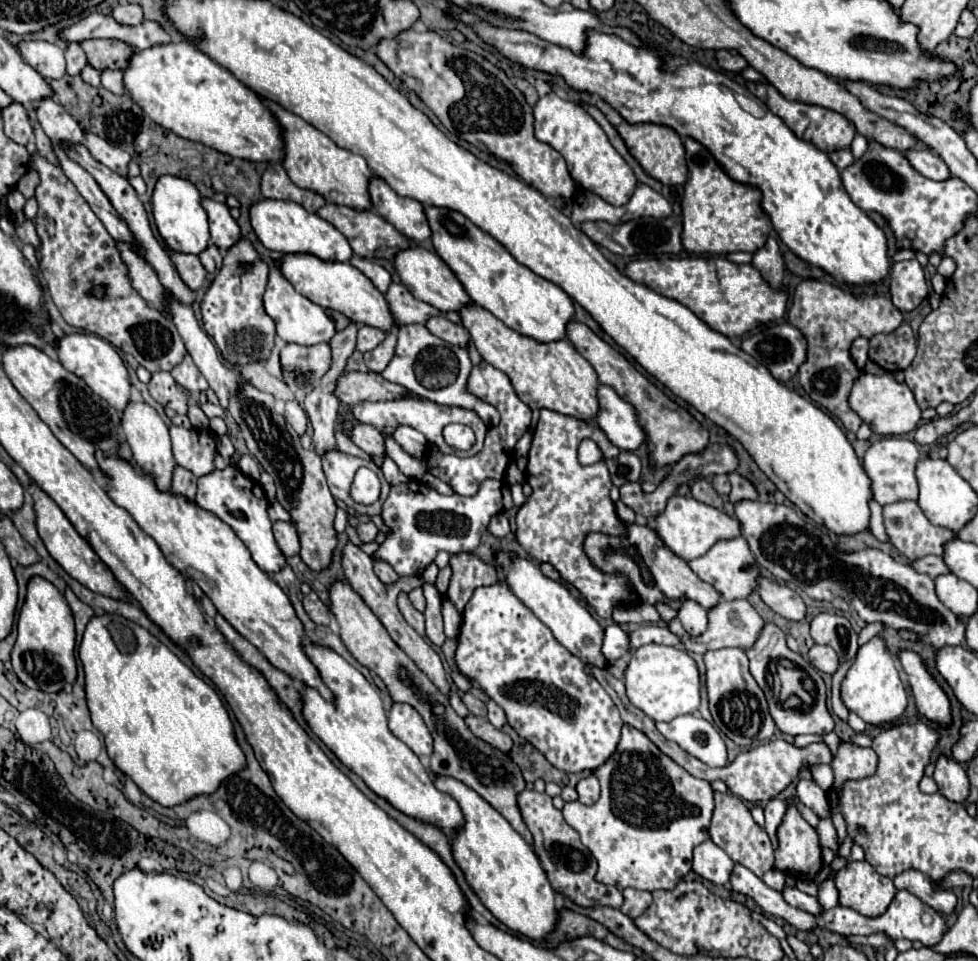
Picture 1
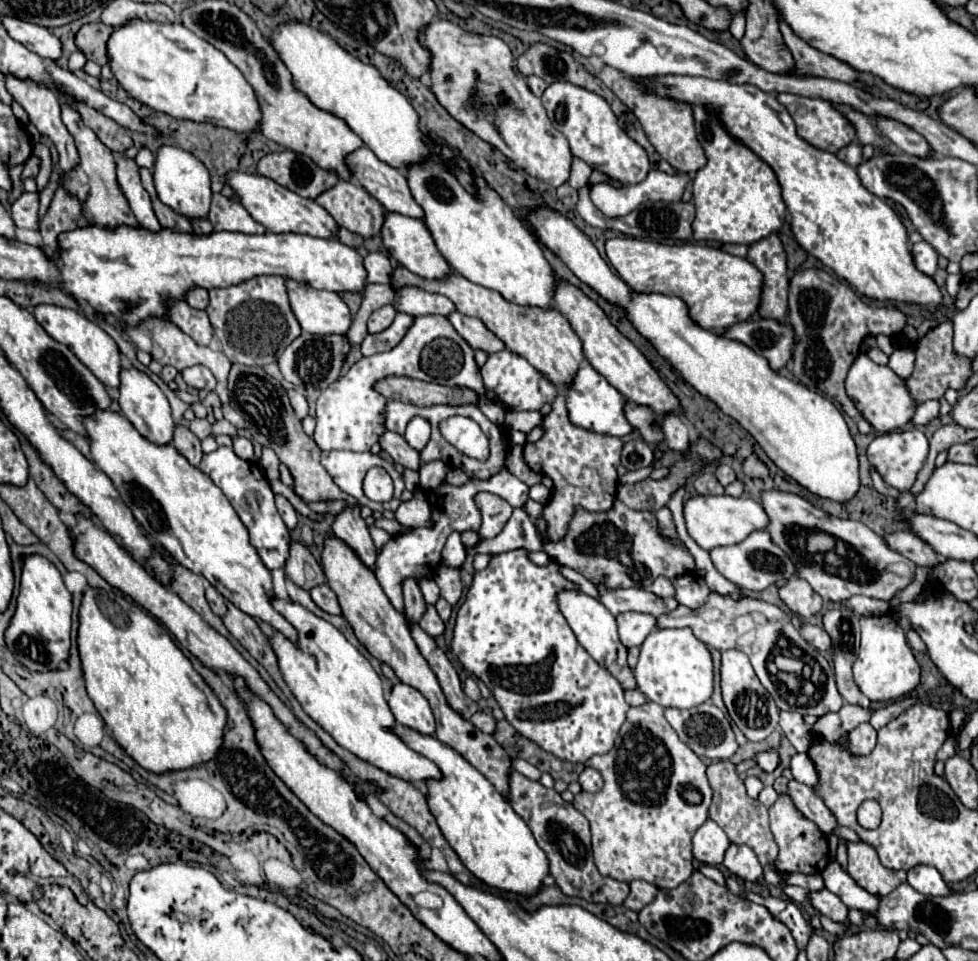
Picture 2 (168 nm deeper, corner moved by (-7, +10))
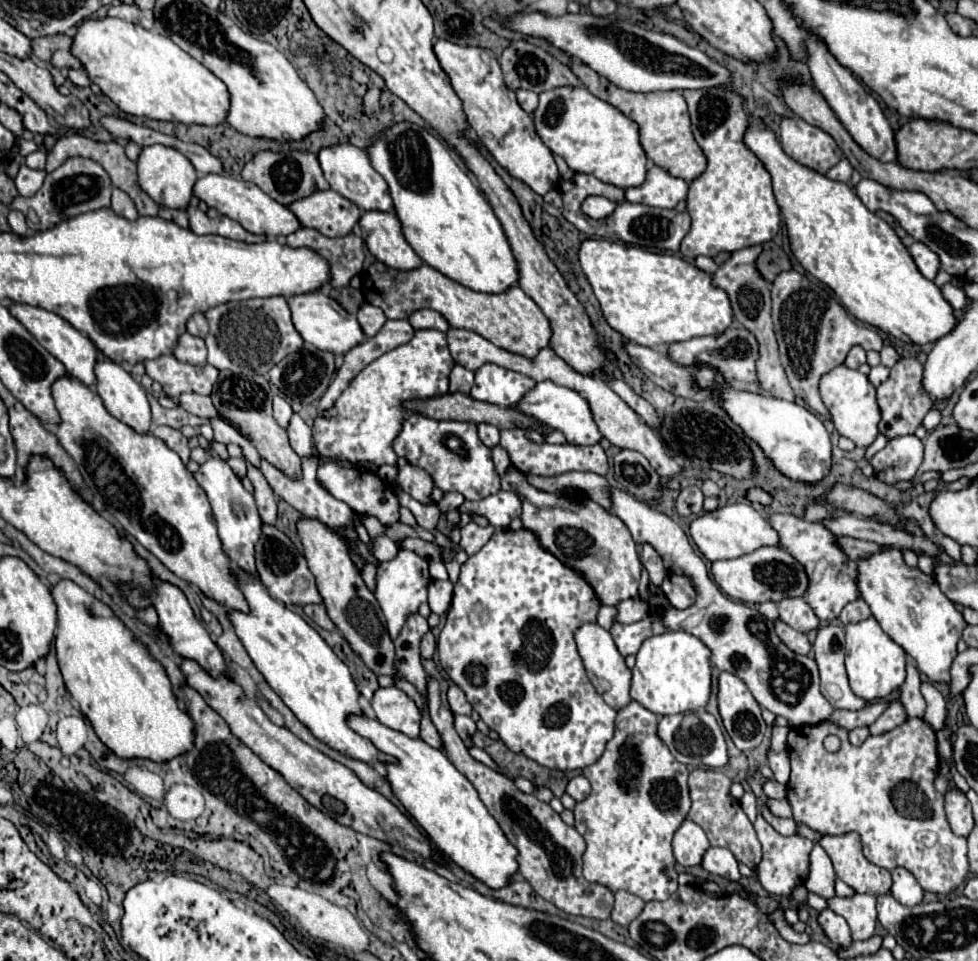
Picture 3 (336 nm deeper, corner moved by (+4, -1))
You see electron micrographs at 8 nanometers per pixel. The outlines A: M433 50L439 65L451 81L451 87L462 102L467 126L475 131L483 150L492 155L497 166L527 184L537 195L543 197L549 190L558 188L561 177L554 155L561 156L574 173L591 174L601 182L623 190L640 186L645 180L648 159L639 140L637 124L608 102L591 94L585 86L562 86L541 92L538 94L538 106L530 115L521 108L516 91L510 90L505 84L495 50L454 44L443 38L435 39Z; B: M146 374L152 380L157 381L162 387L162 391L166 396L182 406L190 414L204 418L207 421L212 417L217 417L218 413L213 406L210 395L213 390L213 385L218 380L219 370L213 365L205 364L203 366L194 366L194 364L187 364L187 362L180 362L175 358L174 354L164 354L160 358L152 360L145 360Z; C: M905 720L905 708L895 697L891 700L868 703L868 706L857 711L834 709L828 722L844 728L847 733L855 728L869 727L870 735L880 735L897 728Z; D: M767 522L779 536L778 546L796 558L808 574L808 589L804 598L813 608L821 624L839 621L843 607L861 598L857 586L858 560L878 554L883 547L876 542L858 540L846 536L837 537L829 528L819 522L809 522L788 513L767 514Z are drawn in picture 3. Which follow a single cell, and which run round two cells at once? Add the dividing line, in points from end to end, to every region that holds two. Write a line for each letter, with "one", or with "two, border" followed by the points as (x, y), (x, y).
A: two, border (532, 115), (534, 130), (554, 154)
B: two, border (209, 396), (195, 391), (184, 391), (178, 396), (177, 401)
C: two, border (890, 700), (884, 710), (868, 726)
D: two, border (838, 537), (836, 539), (840, 548), (848, 557), (857, 561)

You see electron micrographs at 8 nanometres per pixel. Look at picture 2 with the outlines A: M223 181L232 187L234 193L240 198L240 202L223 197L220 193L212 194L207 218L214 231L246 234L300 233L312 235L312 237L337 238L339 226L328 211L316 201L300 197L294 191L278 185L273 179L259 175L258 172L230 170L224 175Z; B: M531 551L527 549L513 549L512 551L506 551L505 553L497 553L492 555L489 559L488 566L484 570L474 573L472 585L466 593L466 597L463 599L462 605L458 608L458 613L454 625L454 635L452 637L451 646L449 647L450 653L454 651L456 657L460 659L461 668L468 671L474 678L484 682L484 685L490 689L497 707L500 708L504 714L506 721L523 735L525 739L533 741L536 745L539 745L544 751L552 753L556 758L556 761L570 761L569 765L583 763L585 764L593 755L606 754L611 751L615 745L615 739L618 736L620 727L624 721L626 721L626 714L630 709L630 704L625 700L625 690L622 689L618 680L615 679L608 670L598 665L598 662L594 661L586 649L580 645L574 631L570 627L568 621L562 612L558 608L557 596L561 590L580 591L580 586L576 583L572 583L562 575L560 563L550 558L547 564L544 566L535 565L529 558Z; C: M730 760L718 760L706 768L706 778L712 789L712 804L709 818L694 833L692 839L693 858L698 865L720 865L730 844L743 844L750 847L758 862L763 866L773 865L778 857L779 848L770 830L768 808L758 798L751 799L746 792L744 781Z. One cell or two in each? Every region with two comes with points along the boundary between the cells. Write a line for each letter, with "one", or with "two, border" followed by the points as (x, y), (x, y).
A: two, border (239, 203), (265, 228), (266, 232)
B: one
C: two, border (709, 818), (722, 829), (731, 843)

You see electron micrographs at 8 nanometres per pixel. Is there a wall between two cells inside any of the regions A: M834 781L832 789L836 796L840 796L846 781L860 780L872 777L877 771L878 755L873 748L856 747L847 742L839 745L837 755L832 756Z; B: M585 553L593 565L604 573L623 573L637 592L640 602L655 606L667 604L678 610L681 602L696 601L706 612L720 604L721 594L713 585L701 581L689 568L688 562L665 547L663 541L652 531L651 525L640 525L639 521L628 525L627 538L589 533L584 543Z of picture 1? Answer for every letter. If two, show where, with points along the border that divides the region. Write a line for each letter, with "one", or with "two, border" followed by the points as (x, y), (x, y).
A: one
B: one

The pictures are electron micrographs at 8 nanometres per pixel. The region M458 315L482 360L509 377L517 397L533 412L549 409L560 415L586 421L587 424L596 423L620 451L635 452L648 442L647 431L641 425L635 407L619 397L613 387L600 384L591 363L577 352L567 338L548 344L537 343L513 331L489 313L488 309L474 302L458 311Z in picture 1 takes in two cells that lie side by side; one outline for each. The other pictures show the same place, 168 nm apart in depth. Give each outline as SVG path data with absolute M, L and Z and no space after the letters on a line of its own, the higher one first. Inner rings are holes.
M474 302L458 311L458 315L482 360L509 377L517 397L529 409L533 412L549 409L560 415L586 421L587 424L596 422L599 414L598 375L591 363L577 352L567 338L548 344L537 343L534 339L513 331L489 313L488 309L483 309Z
M600 384L597 396L599 414L595 423L606 433L613 445L620 451L635 452L643 443L648 442L647 431L641 425L631 403L619 397L609 385Z

